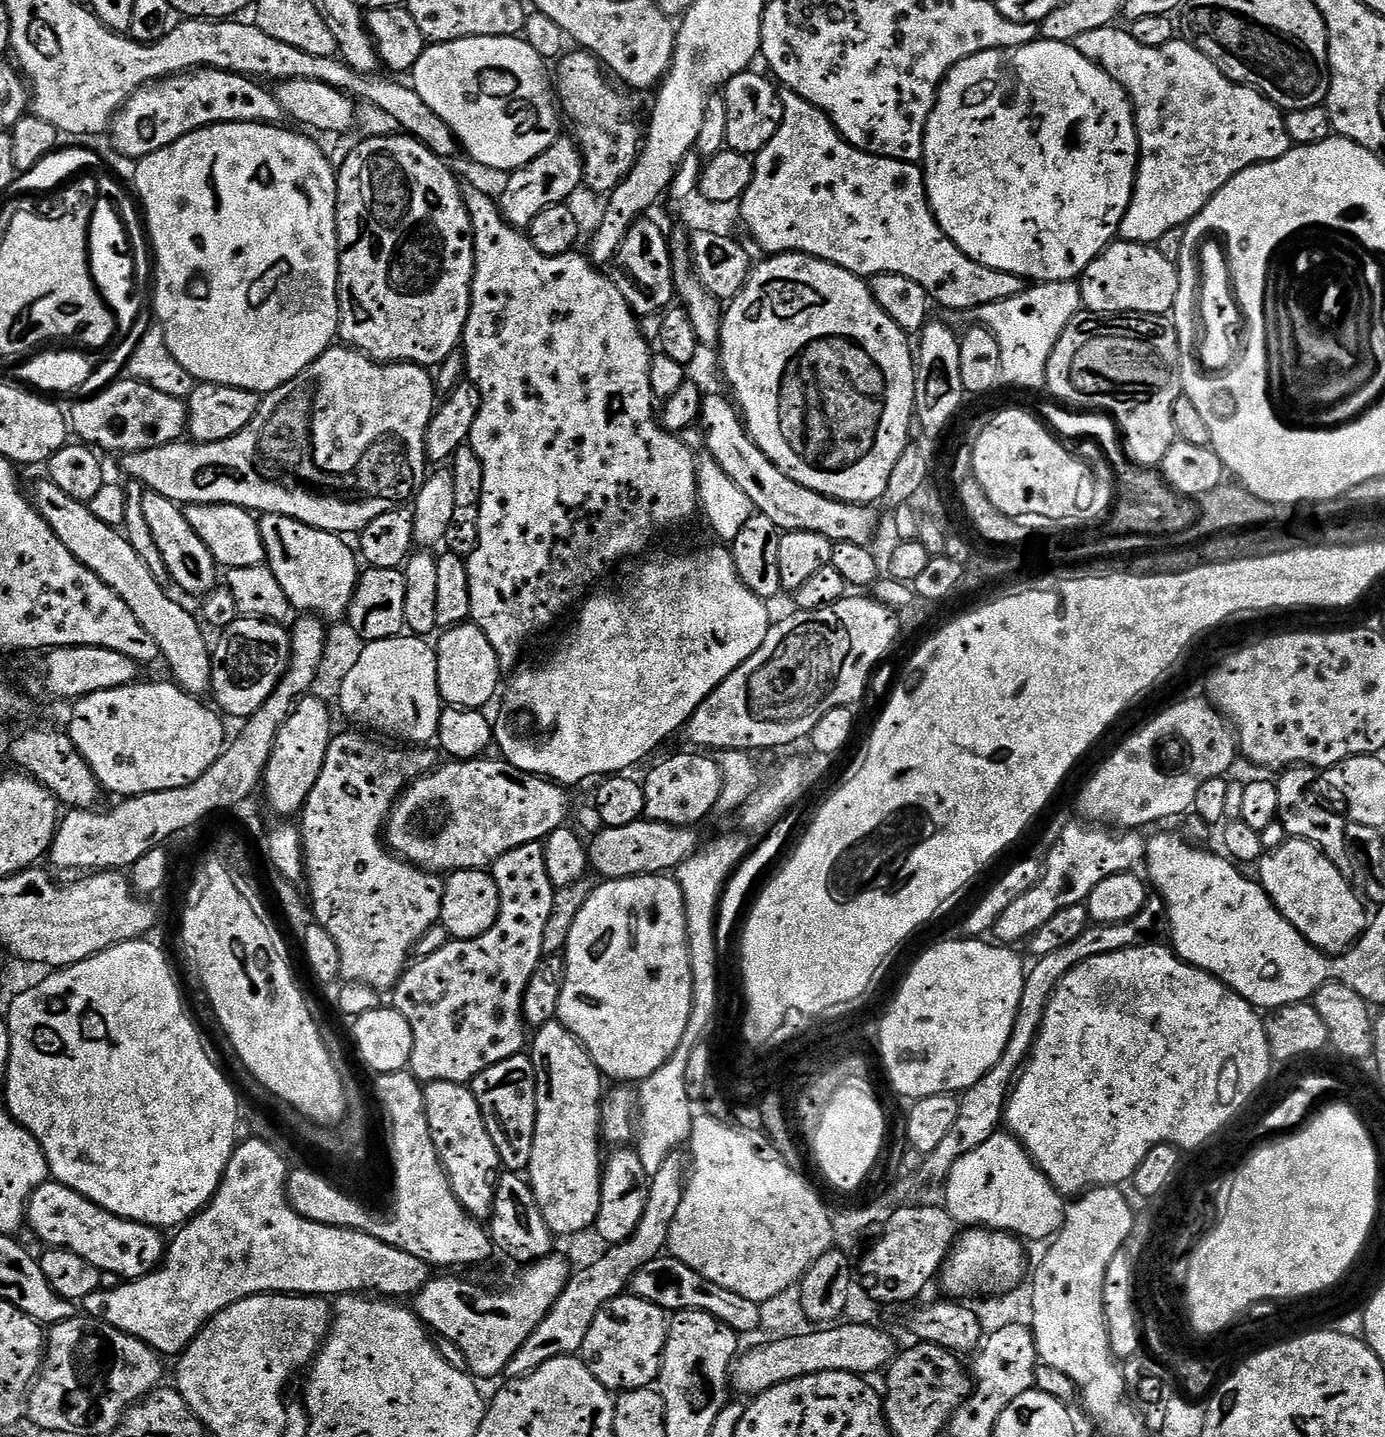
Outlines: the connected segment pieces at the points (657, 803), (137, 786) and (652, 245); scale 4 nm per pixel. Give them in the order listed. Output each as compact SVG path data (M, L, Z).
M696 750L680 752L677 756L668 756L661 764L656 764L648 772L648 777L643 777L644 797L646 806L644 816L649 820L660 820L664 824L677 826L696 826L703 816L708 816L719 805L720 791L724 785L724 776L720 773L720 765L711 755L701 754Z
M127 684L114 690L102 690L75 701L72 721L66 725L68 737L98 778L101 787L108 793L117 792L117 797L131 798L174 790L202 778L226 747L224 724L219 711L207 708L203 699L191 696L179 684Z
M645 214L632 223L622 246L616 251L615 267L610 272L612 281L622 290L622 298L626 298L637 317L664 312L676 296L670 236L666 228L664 232L663 226L650 217Z

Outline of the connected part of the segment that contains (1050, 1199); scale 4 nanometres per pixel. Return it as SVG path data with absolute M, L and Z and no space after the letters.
M1004 1130L986 1138L982 1146L962 1154L954 1162L943 1188L943 1207L960 1226L1000 1229L1025 1241L1057 1234L1064 1226L1065 1197L1032 1161L1020 1141Z

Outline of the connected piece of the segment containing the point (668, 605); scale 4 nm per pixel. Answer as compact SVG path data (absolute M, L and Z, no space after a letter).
M727 547L700 548L697 552L684 552L681 556L656 556L653 560L643 560L639 561L640 569L637 570L632 584L622 585L620 592L597 591L579 605L575 613L576 621L573 622L568 637L561 642L560 649L541 668L528 668L525 672L517 671L515 673L517 676L509 684L507 681L502 699L499 701L500 713L494 716L494 743L499 748L499 755L518 770L528 772L531 776L543 776L554 780L561 786L576 784L579 780L590 779L591 776L604 778L609 774L627 773L632 770L628 768L646 759L663 740L670 739L679 728L681 731L694 714L694 710L698 710L700 703L724 679L734 674L734 670L738 670L738 666L742 666L746 658L750 658L754 650L762 646L762 642L766 642L766 634L770 627L769 605L742 582L742 578L736 573L732 553Z

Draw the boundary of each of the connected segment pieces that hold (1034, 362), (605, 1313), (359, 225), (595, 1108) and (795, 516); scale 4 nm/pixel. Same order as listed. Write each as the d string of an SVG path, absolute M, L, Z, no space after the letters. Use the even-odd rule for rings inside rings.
M1059 280L1033 283L1014 294L1014 298L990 302L975 309L974 316L998 338L998 346L1002 350L1003 383L1013 384L1016 388L1043 389L1048 378L1050 354L1054 354L1054 346L1058 346L1058 338L1062 338L1062 330L1070 326L1070 318L1081 310L1079 283L1076 280Z
M633 1294L615 1296L594 1318L580 1352L585 1366L609 1390L647 1388L660 1378L660 1363L668 1341L669 1317L663 1308Z
M397 134L394 136L361 140L360 145L344 159L343 166L338 170L336 178L336 233L338 234L338 242L340 243L340 331L338 336L347 347L354 348L357 352L363 352L365 356L371 356L377 362L403 362L406 364L439 366L444 363L445 358L450 353L457 351L461 347L464 339L464 327L468 321L468 311L470 310L470 302L472 301L472 275L474 274L474 262L476 261L476 246L472 243L472 219L464 205L462 184L456 181L455 174L444 164L447 163L441 157L432 153L425 144L415 140L413 136Z
M559 1019L535 1029L534 1035L530 1055L536 1071L536 1133L526 1176L546 1226L559 1237L591 1228L598 1218L602 1179L600 1106L606 1087L580 1039Z
M710 391L705 395L698 428L704 434L705 448L710 450L722 470L726 470L730 482L734 482L734 486L739 486L746 498L750 498L753 509L772 519L781 533L813 532L822 534L827 540L837 544L858 542L871 545L876 536L876 527L880 524L880 516L875 512L877 509L867 504L847 504L823 496L802 486L802 482L794 482L794 478L782 474L782 470L778 470L778 466L774 466L774 462L770 462L770 458L762 454L762 450L748 435L739 407L725 396L720 392Z

